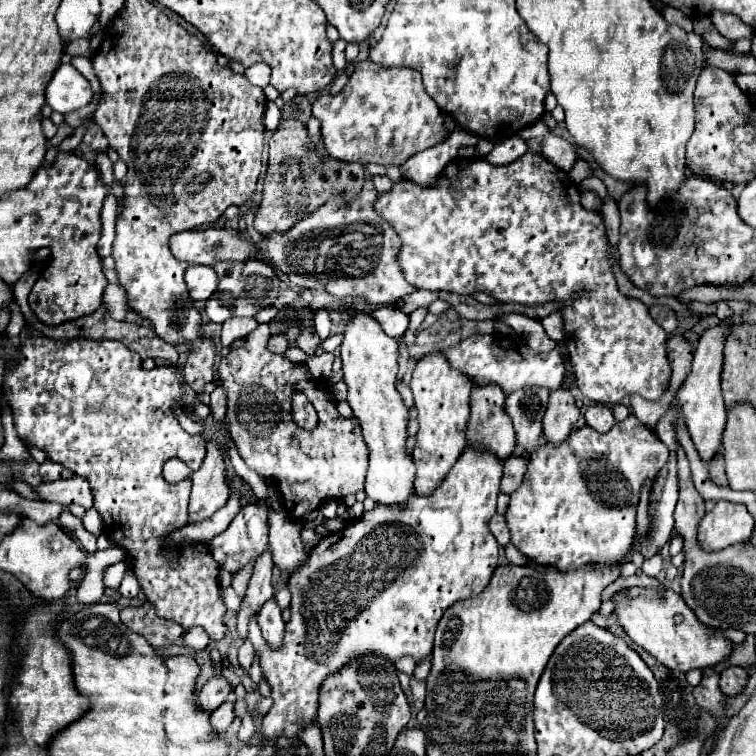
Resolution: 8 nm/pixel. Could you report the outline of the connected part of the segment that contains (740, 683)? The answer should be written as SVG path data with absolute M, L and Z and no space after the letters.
M730 666L720 674L720 690L726 696L734 696L734 694L742 692L746 682L748 682L748 674L740 666Z

